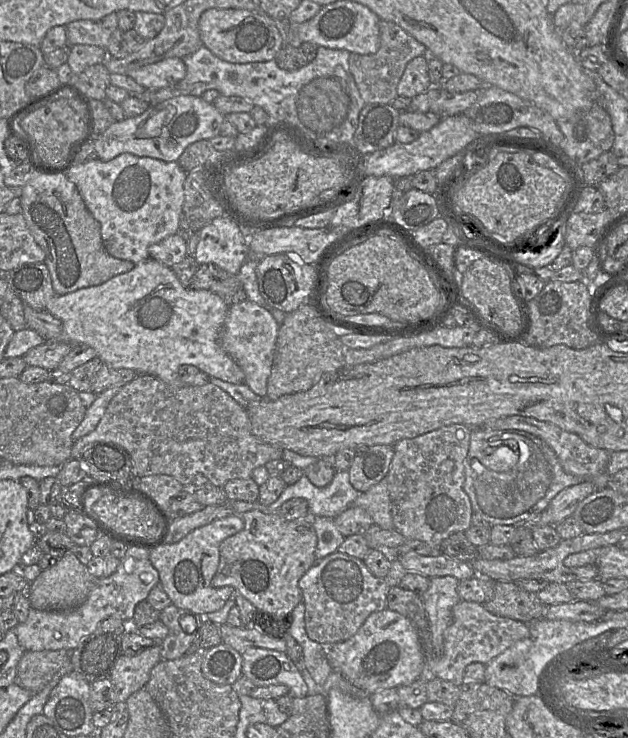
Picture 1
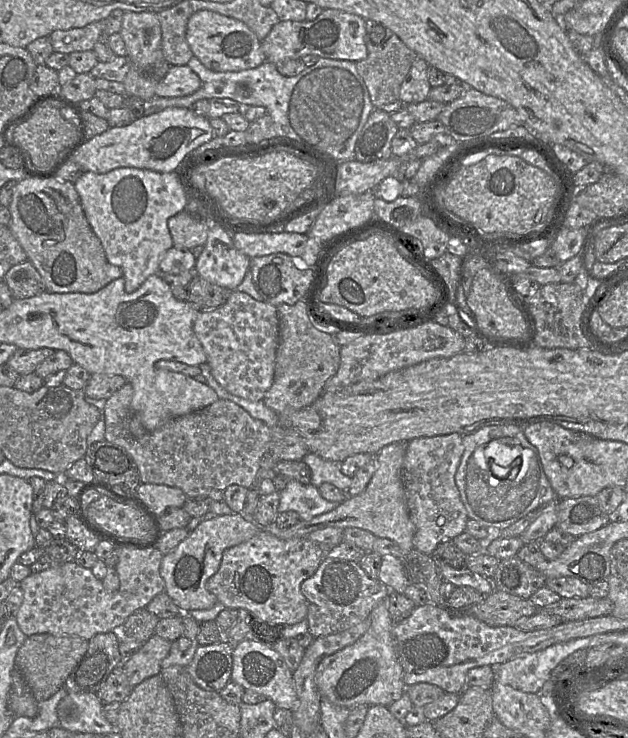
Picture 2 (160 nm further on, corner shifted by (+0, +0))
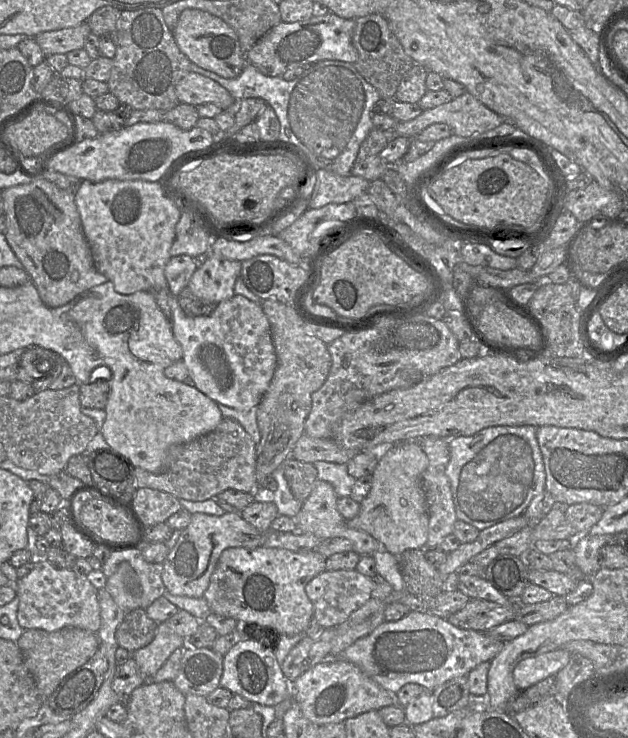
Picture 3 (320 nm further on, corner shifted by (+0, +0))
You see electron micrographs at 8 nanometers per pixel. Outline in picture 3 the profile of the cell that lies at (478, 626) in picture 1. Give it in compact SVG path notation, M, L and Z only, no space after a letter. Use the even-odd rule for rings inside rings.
M428 610L410 611L400 620L385 620L370 634L347 647L337 658L355 664L389 692L396 693L408 683L422 685L432 692L450 679L467 675L480 663L491 661L504 643L483 632L458 628Z

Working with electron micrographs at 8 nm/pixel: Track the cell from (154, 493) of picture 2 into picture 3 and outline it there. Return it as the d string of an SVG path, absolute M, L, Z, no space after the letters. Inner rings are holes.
M150 488L136 490L132 500L133 509L144 529L167 521L182 509L179 500L172 494Z

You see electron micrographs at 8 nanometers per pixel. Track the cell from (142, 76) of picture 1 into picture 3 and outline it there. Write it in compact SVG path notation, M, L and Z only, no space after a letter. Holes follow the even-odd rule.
M192 71L178 81L175 92L180 103L195 107L205 103L213 103L224 111L232 109L236 103L231 94L220 84Z

